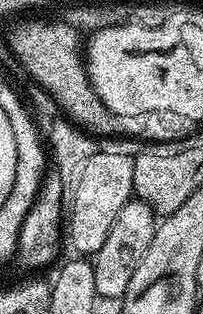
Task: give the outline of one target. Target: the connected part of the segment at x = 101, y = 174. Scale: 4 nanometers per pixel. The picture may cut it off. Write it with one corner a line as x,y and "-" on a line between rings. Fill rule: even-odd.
100,148
87,161
83,177
80,179
78,192
70,203
66,214
66,242
73,246
80,256
95,256
98,248
102,248
106,236
110,236
110,227
118,217
122,204
126,204
134,196
134,157
131,153
123,154
120,150

